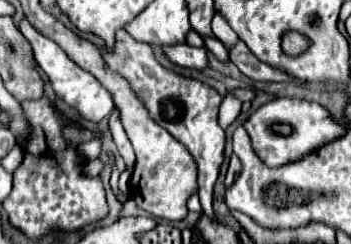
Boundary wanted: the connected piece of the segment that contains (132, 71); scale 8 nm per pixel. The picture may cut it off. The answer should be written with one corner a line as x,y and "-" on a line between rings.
125,30
117,32
113,48
103,46
103,48
99,48
99,52
105,60
105,66
129,82
131,90
149,110
149,116
157,124
165,126
169,130
169,134
173,134
183,146
187,146
189,152
193,152
193,158
195,158
197,170
199,170
199,192
197,194
201,198
205,216
215,220
215,212
211,206
213,186
219,178
219,170
221,170
223,156
225,156
225,132
217,124
217,112
219,112
219,104
223,100
221,94
215,88
211,88
195,78
181,76
181,74
161,66
153,54
153,48
149,44
133,40

